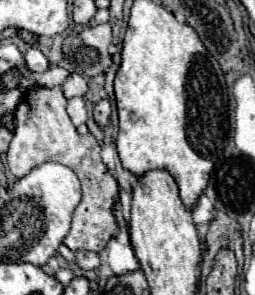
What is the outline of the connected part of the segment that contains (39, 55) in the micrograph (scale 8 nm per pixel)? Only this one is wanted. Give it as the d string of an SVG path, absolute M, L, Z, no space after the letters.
M29 48L25 52L25 60L27 60L27 68L33 70L35 74L41 74L41 72L45 72L49 68L49 60L39 48Z

